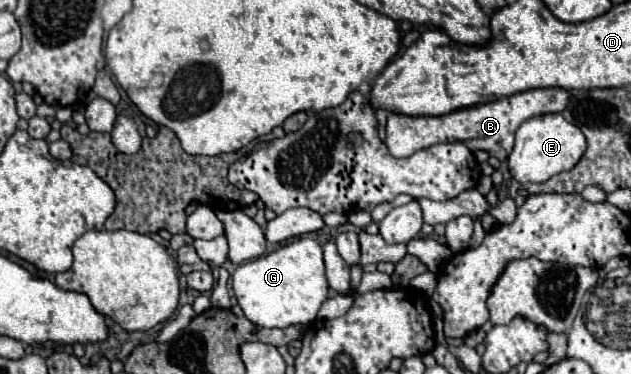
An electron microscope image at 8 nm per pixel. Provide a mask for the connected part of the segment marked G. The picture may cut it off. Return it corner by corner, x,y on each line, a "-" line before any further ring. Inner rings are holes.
309,235
294,238
265,257
239,265
231,281
243,315
253,325
265,329
285,329
291,325
311,323
329,295
323,251
321,245

